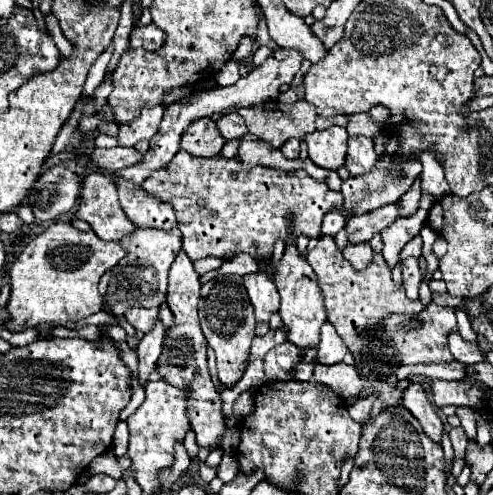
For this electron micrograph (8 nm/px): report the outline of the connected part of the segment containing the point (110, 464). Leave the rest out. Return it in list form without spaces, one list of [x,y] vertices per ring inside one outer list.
[[[108,451],[90,463],[90,475],[96,475],[96,473],[104,473],[104,475],[118,479],[118,477],[122,477],[124,469],[116,463],[116,455],[112,451]]]

